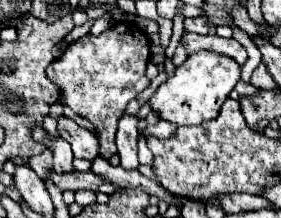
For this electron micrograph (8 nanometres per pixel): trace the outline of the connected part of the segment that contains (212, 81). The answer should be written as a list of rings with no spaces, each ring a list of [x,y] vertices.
[[[194,52],[180,64],[164,84],[150,96],[148,104],[158,114],[160,120],[172,122],[176,126],[198,126],[206,120],[214,120],[220,112],[220,106],[234,90],[236,82],[240,80],[240,66],[230,60],[228,56],[216,52]]]

